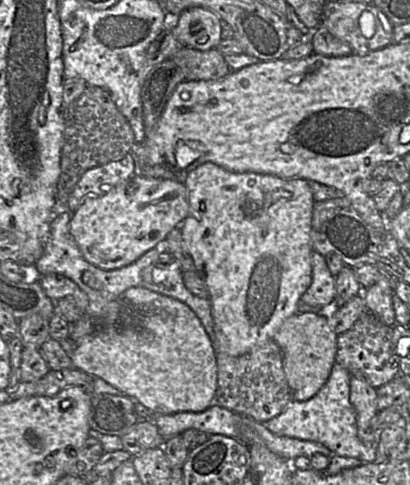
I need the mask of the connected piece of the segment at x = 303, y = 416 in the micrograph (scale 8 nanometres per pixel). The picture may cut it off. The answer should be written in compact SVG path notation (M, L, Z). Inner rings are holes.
M335 362L320 390L306 401L291 399L277 416L263 422L276 435L315 441L323 444L333 455L358 458L365 449L358 438L356 412L349 399L351 373Z

